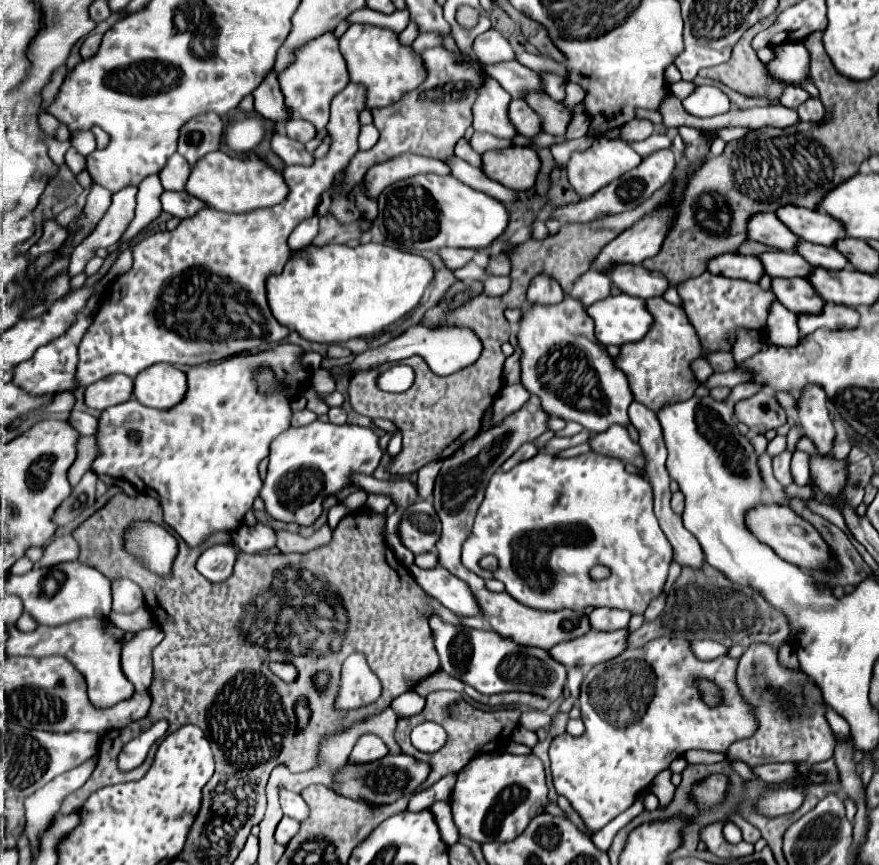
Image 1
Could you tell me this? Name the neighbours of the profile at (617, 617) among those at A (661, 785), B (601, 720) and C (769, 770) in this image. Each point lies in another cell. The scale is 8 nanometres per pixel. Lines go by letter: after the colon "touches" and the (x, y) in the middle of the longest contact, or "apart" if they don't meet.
A: apart
B: apart
C: apart

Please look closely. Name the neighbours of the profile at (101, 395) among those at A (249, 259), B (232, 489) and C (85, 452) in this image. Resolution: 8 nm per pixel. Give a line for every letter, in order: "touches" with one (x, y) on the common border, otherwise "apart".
A: touches (111, 374)
B: touches (116, 404)
C: apart

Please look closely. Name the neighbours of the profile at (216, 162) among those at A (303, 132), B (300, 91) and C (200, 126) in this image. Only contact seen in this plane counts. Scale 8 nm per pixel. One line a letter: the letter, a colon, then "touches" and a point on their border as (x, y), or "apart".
A: apart
B: apart
C: touches (204, 156)

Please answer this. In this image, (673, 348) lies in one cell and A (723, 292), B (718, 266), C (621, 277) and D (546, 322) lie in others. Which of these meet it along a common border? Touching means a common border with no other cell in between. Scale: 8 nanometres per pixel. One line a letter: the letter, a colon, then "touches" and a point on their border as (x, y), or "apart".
A: touches (694, 328)
B: apart
C: touches (653, 297)
D: touches (624, 376)

